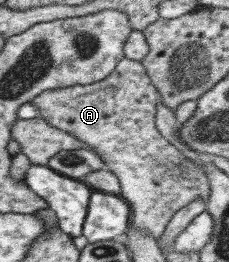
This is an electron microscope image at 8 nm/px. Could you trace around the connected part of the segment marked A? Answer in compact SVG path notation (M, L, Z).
M123 57L105 78L84 85L73 85L60 89L43 90L29 100L37 109L37 116L47 124L63 130L92 148L109 172L117 179L120 191L117 193L130 206L130 224L133 229L145 232L155 241L167 227L173 214L197 197L209 200L209 188L202 170L180 155L155 128L155 106L157 90L139 61Z

